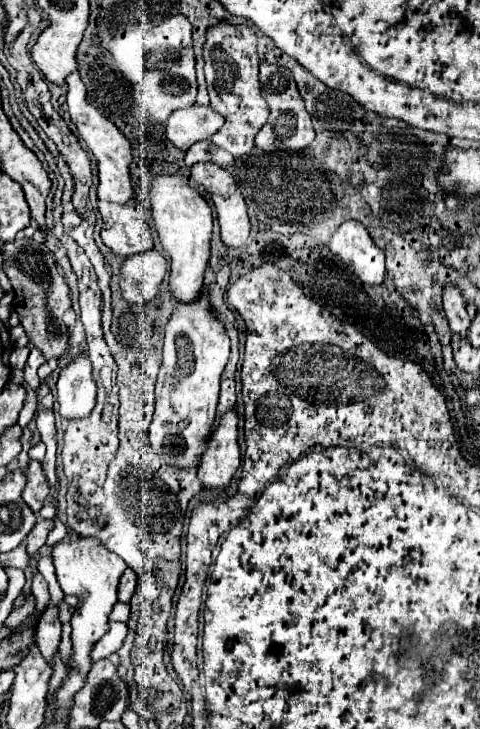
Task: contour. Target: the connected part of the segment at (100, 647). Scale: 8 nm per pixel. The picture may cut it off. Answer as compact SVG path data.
M110 620L108 622L108 632L92 646L90 660L96 662L100 658L108 658L110 654L114 654L122 646L122 642L126 638L126 632L128 632L128 628L126 628L124 622L112 622Z

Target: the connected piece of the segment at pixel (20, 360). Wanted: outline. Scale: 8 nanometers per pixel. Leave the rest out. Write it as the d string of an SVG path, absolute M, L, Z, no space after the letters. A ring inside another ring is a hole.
M24 346L24 348L14 348L14 350L10 352L10 366L22 370L24 364L26 364L26 360L28 360L28 354L30 354L30 348L28 348L28 346Z

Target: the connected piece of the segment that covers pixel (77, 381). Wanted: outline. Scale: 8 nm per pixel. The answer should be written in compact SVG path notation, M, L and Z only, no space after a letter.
M80 354L58 378L58 402L62 420L78 420L92 412L96 404L96 384L92 380L92 364Z

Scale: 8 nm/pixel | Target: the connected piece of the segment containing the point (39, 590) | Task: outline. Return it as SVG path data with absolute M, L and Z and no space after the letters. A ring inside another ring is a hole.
M40 572L34 574L34 578L32 578L32 588L30 588L30 590L32 590L32 594L36 596L36 610L44 612L46 606L48 606L50 596L48 596L48 584L46 584L46 580L40 576Z

